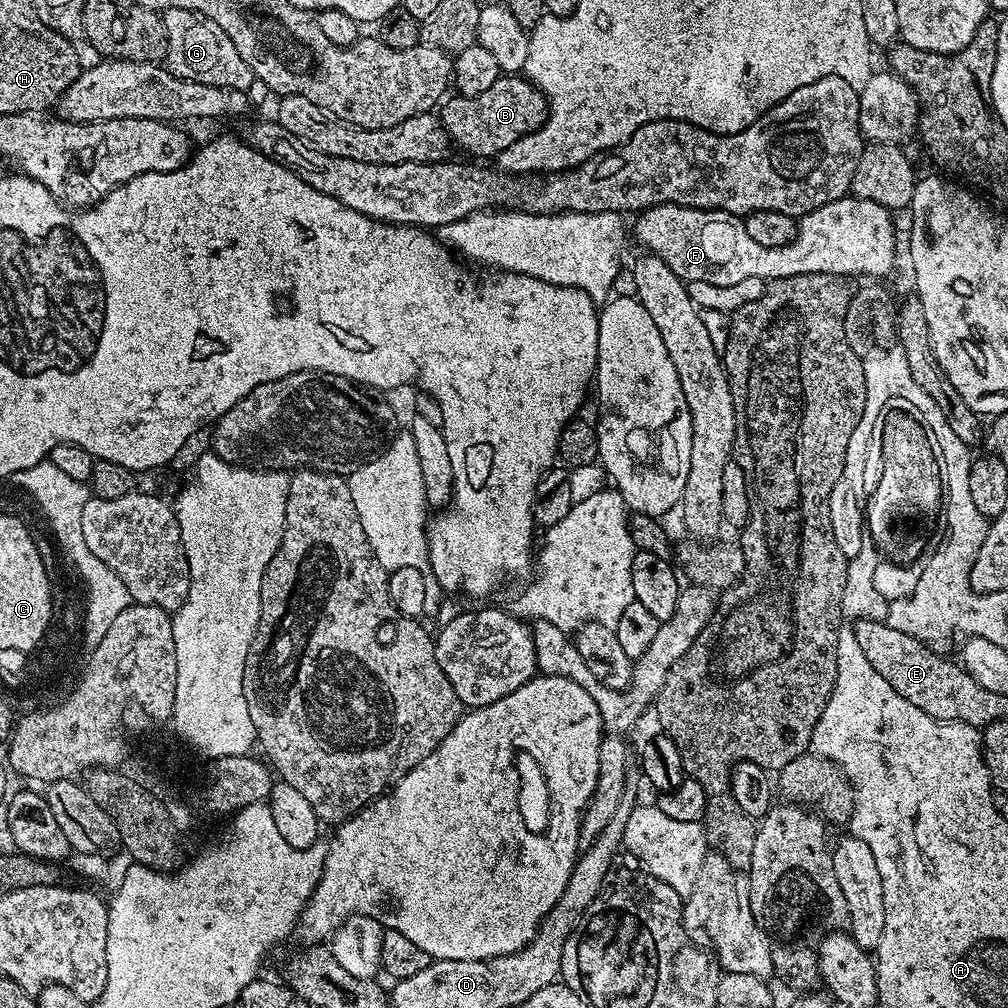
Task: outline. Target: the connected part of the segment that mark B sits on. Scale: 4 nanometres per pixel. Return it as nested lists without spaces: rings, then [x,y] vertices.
[[[502,74],[494,86],[489,86],[482,90],[482,94],[477,96],[453,95],[454,98],[445,99],[438,115],[440,121],[444,123],[444,128],[448,132],[448,139],[453,145],[456,144],[464,152],[469,152],[469,157],[480,158],[476,156],[499,157],[501,152],[506,151],[518,138],[538,130],[548,121],[548,98],[545,93],[541,92],[531,80],[520,74]]]

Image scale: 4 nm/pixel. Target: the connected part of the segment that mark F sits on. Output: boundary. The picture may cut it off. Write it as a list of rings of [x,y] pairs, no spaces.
[[[847,195],[826,206],[818,206],[812,212],[799,217],[796,237],[786,246],[771,248],[754,242],[746,234],[743,219],[730,212],[710,208],[687,208],[681,204],[659,204],[646,208],[635,217],[636,236],[640,244],[651,255],[662,258],[674,274],[685,282],[714,282],[714,286],[734,286],[745,278],[762,278],[765,282],[790,278],[798,274],[838,274],[849,278],[880,278],[896,264],[896,228],[892,225],[893,213],[878,202],[859,200],[857,196]]]

